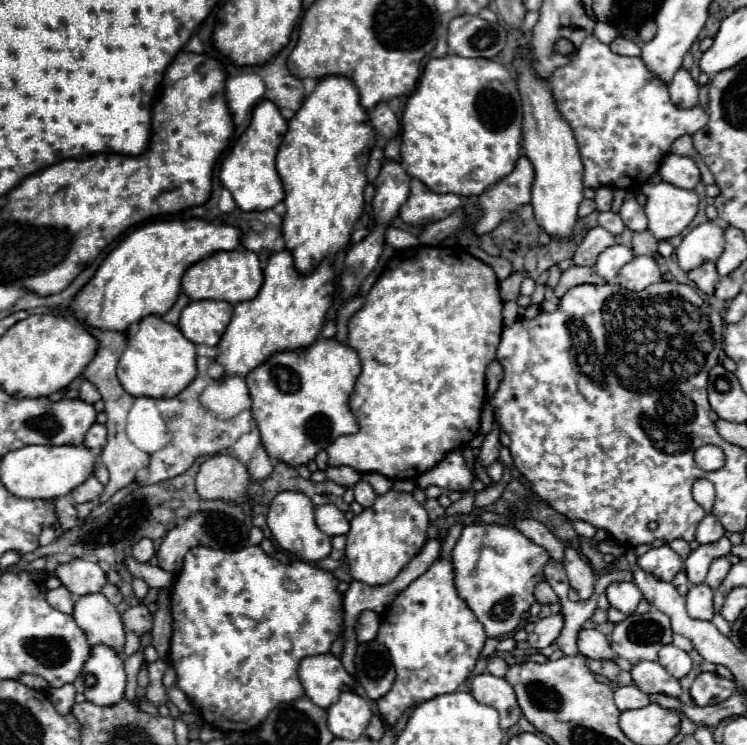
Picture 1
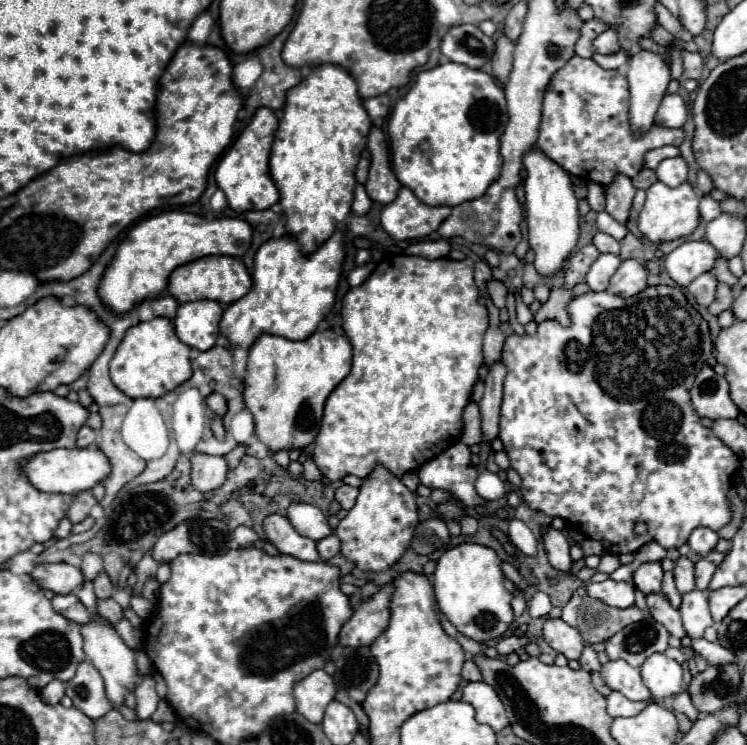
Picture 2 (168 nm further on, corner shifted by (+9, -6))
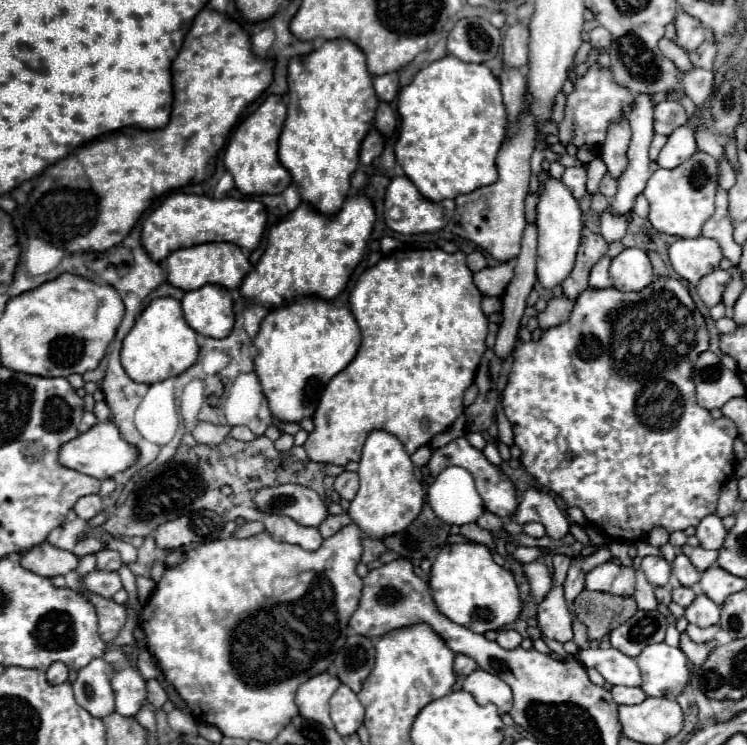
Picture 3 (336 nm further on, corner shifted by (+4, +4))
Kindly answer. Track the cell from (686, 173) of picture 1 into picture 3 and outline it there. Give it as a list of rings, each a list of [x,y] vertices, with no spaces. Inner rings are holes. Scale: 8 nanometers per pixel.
[[[679,126],[663,146],[657,164],[661,168],[677,168],[697,152],[695,136],[689,126]]]

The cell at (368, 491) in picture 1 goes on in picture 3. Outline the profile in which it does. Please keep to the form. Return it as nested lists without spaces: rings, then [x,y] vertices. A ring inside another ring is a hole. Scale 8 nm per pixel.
[[[343,472],[341,476],[335,478],[335,490],[343,500],[351,502],[357,494],[357,486],[359,486],[359,478],[355,472]]]

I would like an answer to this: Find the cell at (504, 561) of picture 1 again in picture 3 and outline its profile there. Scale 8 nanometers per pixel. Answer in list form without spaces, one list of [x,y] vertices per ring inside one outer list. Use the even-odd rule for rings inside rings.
[[[477,542],[445,544],[431,566],[429,588],[441,614],[475,634],[501,630],[513,624],[521,612],[519,588],[513,574],[495,564],[489,548]]]

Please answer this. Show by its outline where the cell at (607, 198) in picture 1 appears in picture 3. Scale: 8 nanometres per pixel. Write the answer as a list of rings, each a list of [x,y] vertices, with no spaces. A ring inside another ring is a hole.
[[[605,174],[603,180],[601,180],[601,188],[599,188],[599,192],[601,192],[603,196],[607,196],[607,198],[613,198],[613,196],[617,194],[617,182],[615,182],[609,174]]]

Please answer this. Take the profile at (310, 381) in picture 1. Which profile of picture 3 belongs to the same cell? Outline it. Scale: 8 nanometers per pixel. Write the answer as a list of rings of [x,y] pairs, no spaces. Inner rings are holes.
[[[301,298],[271,310],[263,318],[253,344],[257,350],[255,374],[269,400],[273,420],[301,422],[313,418],[329,380],[345,370],[355,358],[361,344],[361,332],[349,308],[335,308],[319,298]]]

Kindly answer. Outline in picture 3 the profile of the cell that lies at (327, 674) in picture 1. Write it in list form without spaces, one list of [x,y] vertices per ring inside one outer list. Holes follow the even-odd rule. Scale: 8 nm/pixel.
[[[321,672],[303,682],[297,690],[297,706],[303,718],[321,722],[323,726],[333,726],[329,718],[329,698],[341,686],[341,680],[329,672]]]

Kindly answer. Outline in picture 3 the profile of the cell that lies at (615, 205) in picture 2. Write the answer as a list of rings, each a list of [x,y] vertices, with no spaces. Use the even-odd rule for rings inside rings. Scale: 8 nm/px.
[[[627,120],[619,122],[617,126],[609,128],[609,134],[605,138],[605,146],[601,148],[601,160],[607,166],[607,172],[613,178],[619,178],[627,168],[627,148],[629,148],[631,130],[627,126]]]

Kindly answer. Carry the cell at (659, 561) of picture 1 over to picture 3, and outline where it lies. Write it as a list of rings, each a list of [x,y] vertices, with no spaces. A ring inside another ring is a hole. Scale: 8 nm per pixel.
[[[645,556],[645,558],[643,558],[643,564],[641,564],[641,570],[645,572],[647,580],[649,580],[653,586],[667,586],[671,566],[669,566],[669,562],[667,562],[665,558]]]

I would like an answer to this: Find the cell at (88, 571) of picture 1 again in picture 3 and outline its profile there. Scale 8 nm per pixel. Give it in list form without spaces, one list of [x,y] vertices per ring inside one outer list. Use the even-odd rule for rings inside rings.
[[[47,542],[31,550],[25,550],[21,556],[21,566],[45,578],[65,576],[67,572],[73,572],[77,564],[79,564],[79,558],[73,552],[59,550]]]

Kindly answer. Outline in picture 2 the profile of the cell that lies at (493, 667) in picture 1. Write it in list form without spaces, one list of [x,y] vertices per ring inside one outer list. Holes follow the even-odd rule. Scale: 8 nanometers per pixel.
[[[466,660],[466,662],[464,662],[460,676],[462,676],[464,680],[482,680],[482,674],[480,674],[478,666],[476,666],[472,660]]]

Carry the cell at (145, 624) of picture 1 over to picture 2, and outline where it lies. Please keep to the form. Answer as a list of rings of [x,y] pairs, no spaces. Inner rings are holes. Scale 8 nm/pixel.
[[[108,598],[108,600],[96,600],[96,608],[98,608],[98,614],[104,616],[106,620],[110,620],[112,624],[116,624],[122,616],[124,616],[124,610],[120,608],[120,604],[114,600],[114,598]]]

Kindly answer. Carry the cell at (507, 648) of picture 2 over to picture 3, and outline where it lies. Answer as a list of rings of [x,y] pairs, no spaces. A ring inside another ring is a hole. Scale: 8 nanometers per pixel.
[[[501,630],[499,636],[497,636],[497,644],[503,646],[503,648],[507,648],[507,650],[517,648],[521,644],[521,640],[523,640],[521,634],[515,632],[515,630]]]

